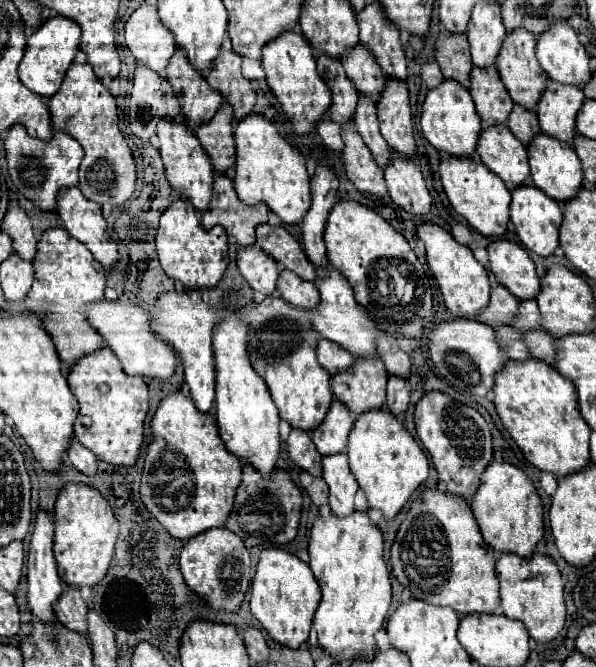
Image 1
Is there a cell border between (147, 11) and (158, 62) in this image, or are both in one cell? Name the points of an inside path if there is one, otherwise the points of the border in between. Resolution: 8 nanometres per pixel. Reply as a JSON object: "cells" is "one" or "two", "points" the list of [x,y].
{"cells":"one","points":[[151,43],[153,58]]}

